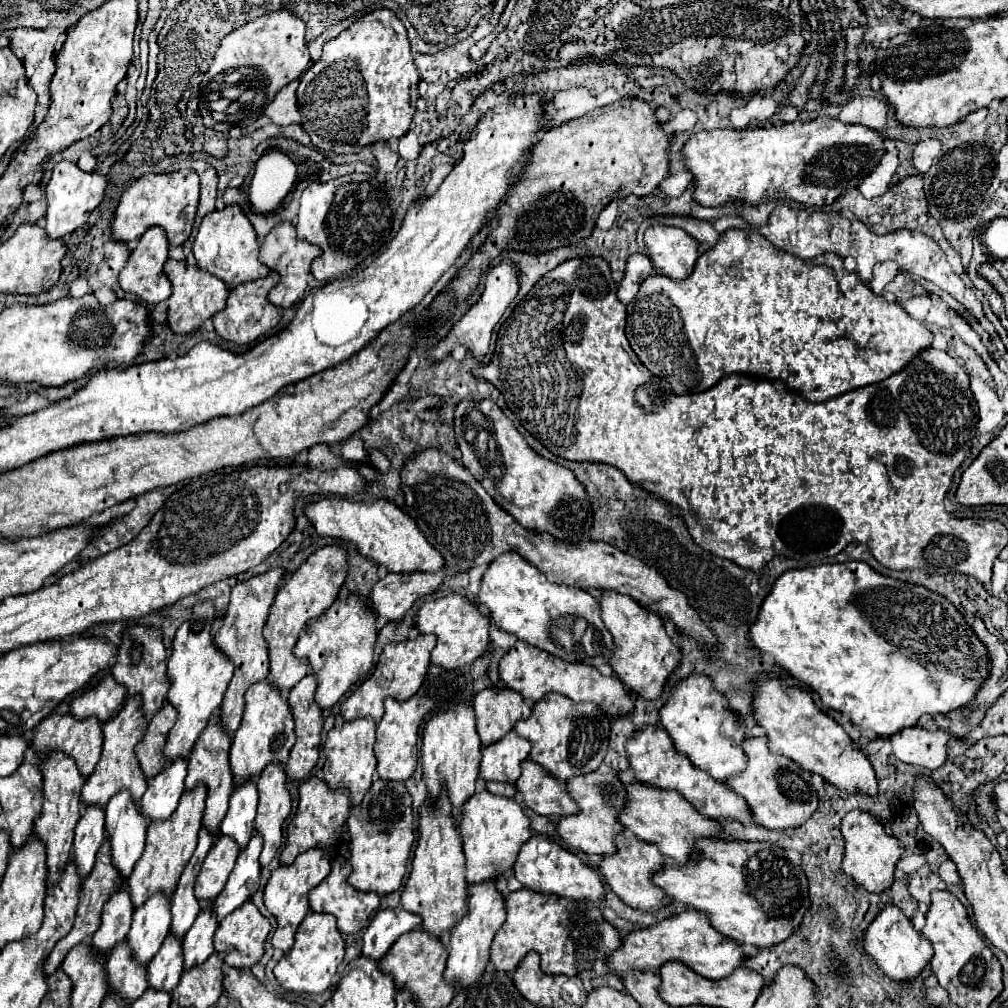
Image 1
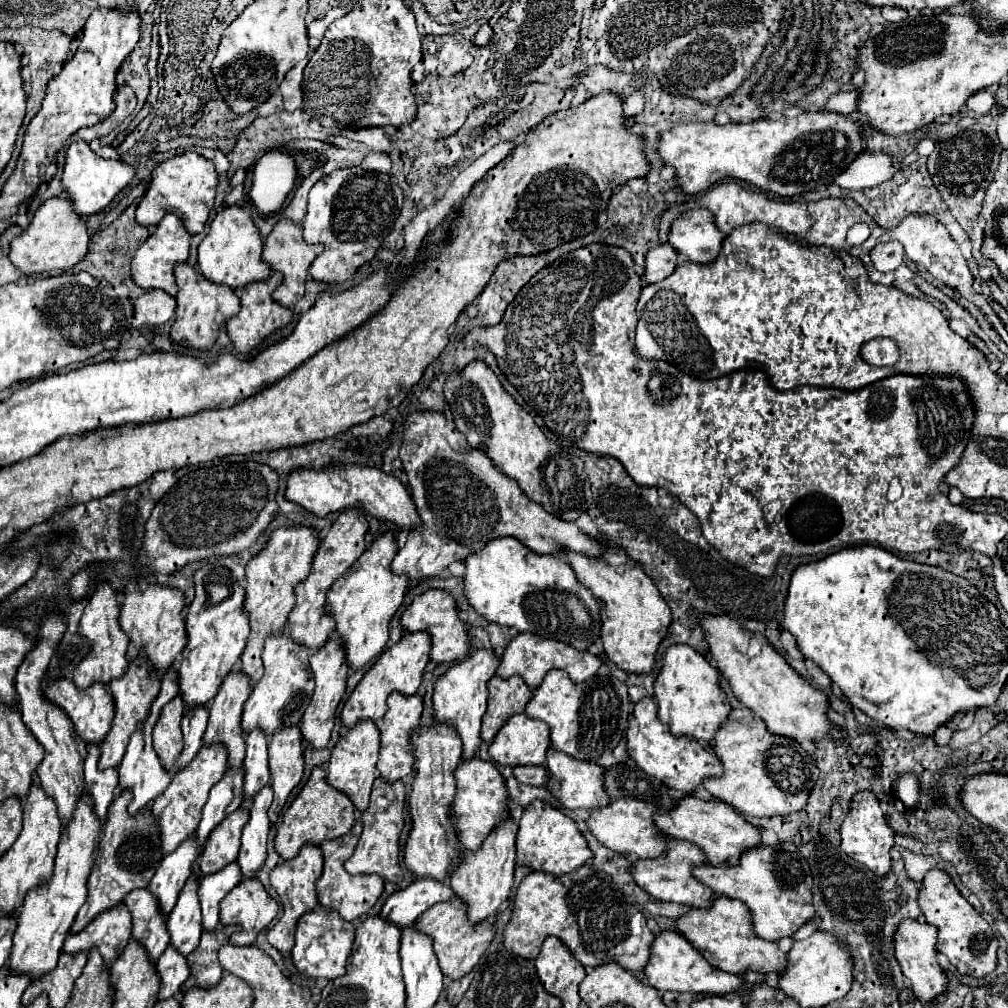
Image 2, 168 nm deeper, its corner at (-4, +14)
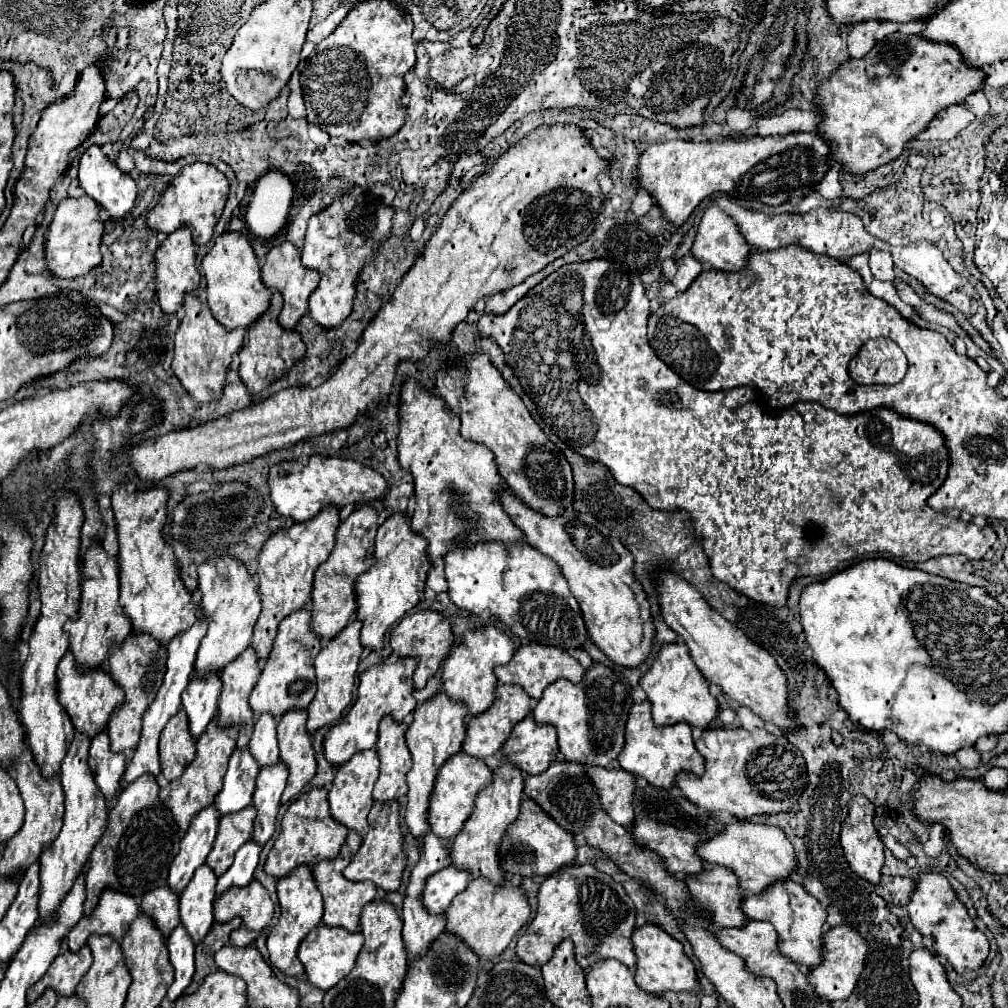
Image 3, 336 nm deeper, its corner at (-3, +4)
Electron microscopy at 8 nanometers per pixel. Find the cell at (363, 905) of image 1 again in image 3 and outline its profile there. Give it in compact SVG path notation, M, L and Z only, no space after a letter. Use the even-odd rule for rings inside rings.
M350 831L346 843L342 845L342 849L338 853L338 857L332 859L332 861L320 861L312 871L316 887L324 897L324 923L328 927L344 927L344 929L348 929L352 933L358 931L362 907L376 899L376 885L374 883L352 883L352 881L344 879L344 875L342 875L344 867L352 861L352 857L360 849L360 845L362 845L362 837L356 831Z

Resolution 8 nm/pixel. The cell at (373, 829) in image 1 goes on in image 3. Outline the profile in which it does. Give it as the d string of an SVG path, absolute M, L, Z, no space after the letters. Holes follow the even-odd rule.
M396 801L374 803L368 815L368 823L370 823L370 831L364 837L358 855L344 869L344 877L348 881L372 881L376 883L376 887L384 891L396 891L402 883L402 871L406 867L404 831L400 825L400 805Z

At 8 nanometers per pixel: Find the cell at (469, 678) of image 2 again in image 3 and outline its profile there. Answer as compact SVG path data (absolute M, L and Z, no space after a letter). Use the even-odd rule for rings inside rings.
M488 625L482 629L466 631L462 635L462 641L458 647L452 649L452 653L446 657L442 665L442 681L444 691L448 697L456 701L464 701L468 705L468 715L480 715L488 709L488 703L494 701L494 689L496 689L496 677L494 677L494 665L506 665L514 655L514 639L506 635L502 629Z

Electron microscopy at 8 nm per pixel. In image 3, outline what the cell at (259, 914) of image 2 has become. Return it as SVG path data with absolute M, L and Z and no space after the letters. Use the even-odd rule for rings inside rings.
M254 879L248 887L230 887L214 901L214 919L228 923L234 917L242 919L242 925L232 931L230 941L238 947L252 945L260 931L274 917L274 903L268 891Z

